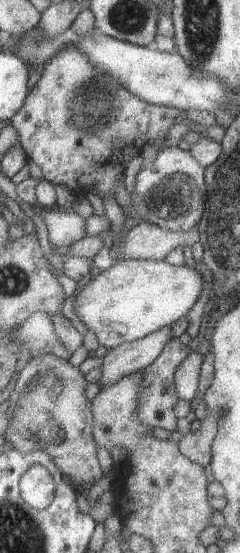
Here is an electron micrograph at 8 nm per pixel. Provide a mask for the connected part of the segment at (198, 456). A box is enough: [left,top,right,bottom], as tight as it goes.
[181,411,218,469]

